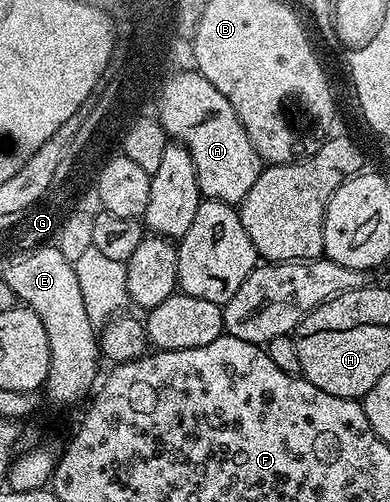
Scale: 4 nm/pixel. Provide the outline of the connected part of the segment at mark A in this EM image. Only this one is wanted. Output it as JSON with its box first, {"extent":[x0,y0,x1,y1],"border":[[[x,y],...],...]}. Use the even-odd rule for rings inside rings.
{"extent":[158,70,262,205],"border":[[[195,70],[177,71],[167,78],[164,89],[158,92],[158,119],[169,137],[183,144],[190,158],[194,158],[201,197],[239,205],[246,194],[250,194],[250,186],[258,182],[262,161],[234,106],[230,106],[216,87]]]}

